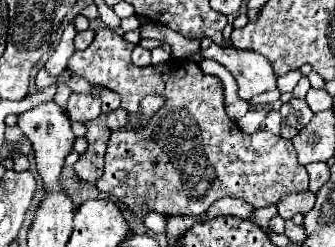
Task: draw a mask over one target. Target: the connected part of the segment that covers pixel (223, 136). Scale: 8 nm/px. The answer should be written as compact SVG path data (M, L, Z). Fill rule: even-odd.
M100 29L96 31L94 43L86 51L76 51L68 63L70 69L76 75L84 77L88 83L98 83L118 93L122 99L122 107L130 113L130 117L132 109L138 109L138 103L144 95L166 95L166 105L156 113L156 117L142 133L132 133L130 129L112 133L106 149L104 175L96 181L96 187L102 193L110 193L112 197L128 205L128 209L142 221L148 211L158 211L164 217L202 215L214 201L222 197L242 197L246 203L260 209L276 205L282 195L308 191L308 173L298 163L294 145L290 141L268 131L246 135L232 119L228 119L224 111L224 87L218 77L202 73L198 63L190 59L170 59L160 65L136 67L130 59L132 49L134 45L124 41L116 31Z

